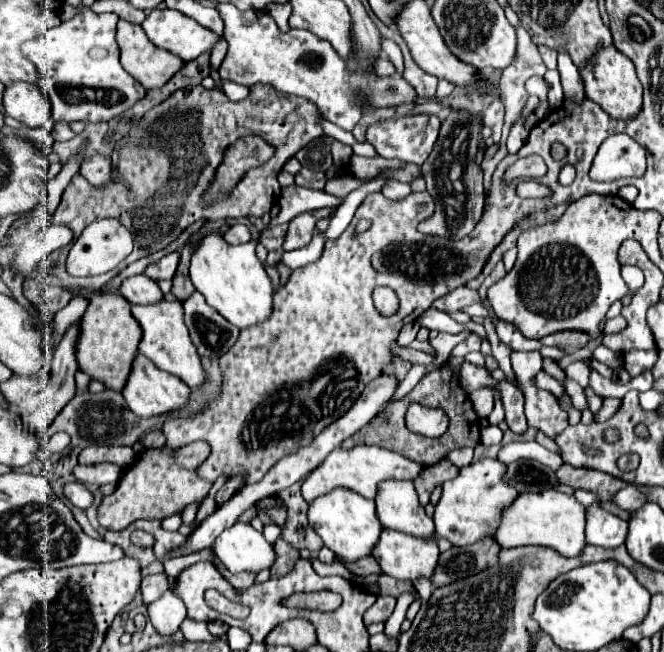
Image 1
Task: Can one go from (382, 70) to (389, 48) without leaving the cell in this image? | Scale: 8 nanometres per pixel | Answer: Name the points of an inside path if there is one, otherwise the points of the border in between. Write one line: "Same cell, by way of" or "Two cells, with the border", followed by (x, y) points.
Two cells, with the border (382, 55), (386, 56), (392, 62), (395, 69), (399, 71)

